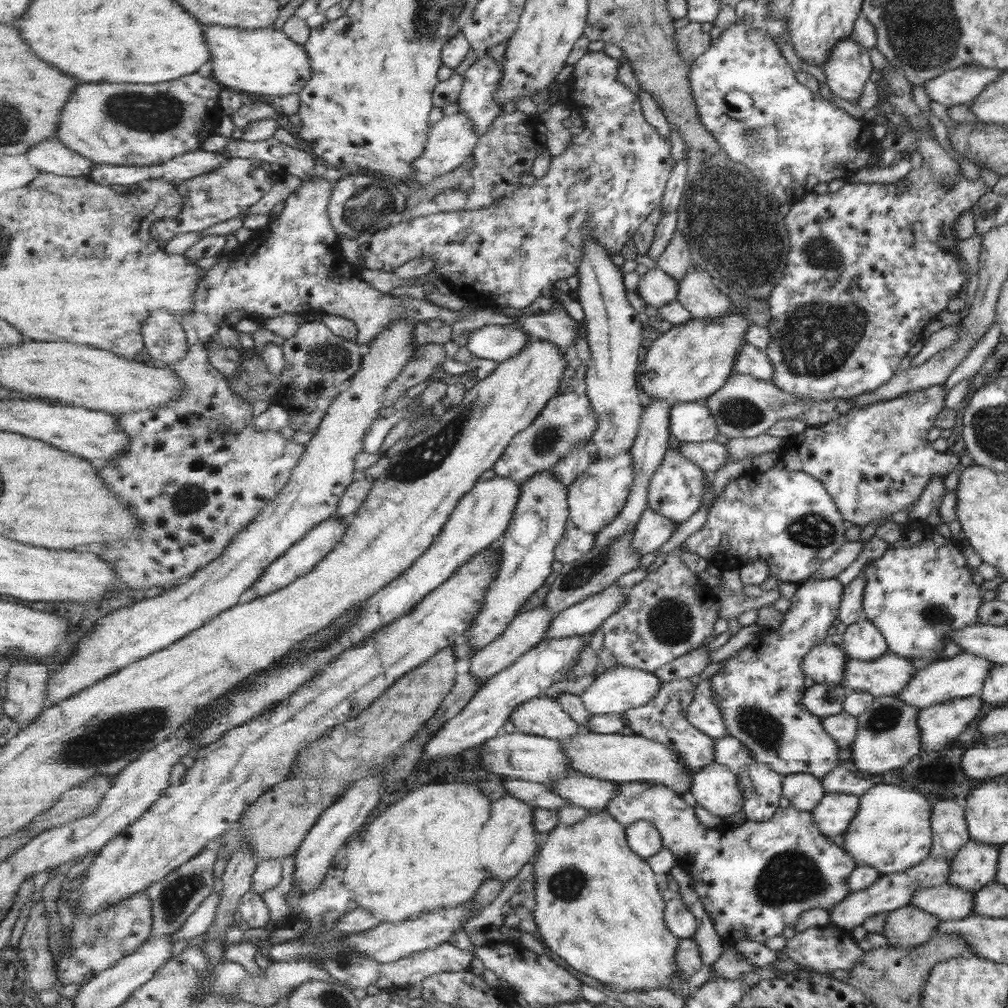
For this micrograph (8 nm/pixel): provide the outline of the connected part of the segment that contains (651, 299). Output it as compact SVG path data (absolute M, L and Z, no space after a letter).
M656 266L642 275L637 293L647 304L658 309L668 302L675 301L679 290L678 280Z

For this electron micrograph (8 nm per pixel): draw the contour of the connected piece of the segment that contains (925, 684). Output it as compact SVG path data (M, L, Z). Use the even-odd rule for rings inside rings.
M963 652L951 658L940 658L927 664L923 669L917 670L911 676L911 680L907 680L907 684L903 684L901 692L897 692L895 697L922 709L954 698L978 696L983 678L985 678L985 674L989 674L991 666L993 666L991 661Z

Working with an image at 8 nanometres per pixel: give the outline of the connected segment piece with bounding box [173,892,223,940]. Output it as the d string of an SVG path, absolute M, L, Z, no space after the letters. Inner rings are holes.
M211 893L211 895L201 903L201 906L189 916L185 924L183 924L177 932L173 933L173 939L181 940L181 938L183 938L187 940L205 934L211 927L211 924L215 922L215 918L217 918L221 900L223 900L223 893Z

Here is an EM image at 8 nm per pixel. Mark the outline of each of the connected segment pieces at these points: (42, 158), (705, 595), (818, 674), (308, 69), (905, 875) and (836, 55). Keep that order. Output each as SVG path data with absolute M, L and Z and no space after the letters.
M59 138L32 147L25 156L39 170L61 176L88 176L95 168L91 159L73 152Z
M679 555L667 557L656 572L649 573L628 592L625 606L601 628L603 647L612 652L619 665L655 672L675 658L698 649L703 640L713 634L713 622L717 620L715 594L697 582Z
M823 642L812 646L803 655L799 666L804 676L814 683L841 685L846 655L841 647Z
M206 26L206 38L214 54L211 73L225 88L261 97L299 95L314 78L310 52L284 34L283 30L239 29Z
M931 857L923 859L917 865L913 865L907 870L894 873L880 874L879 878L866 886L865 888L847 894L841 902L837 902L831 910L827 910L829 924L833 924L845 931L851 931L855 926L859 926L862 922L877 913L889 912L907 905L911 900L911 896L919 890L919 888L931 888L931 886L939 886L947 883L947 874L951 868L951 857Z
M847 40L847 48L841 42L830 52L830 58L819 67L826 77L827 89L847 102L857 102L873 70L868 52L853 40Z

